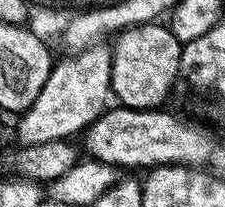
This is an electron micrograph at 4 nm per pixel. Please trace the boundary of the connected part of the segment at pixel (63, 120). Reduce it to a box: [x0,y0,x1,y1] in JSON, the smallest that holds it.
[17,41,112,144]

